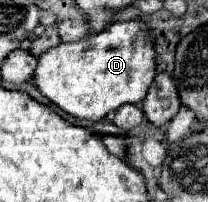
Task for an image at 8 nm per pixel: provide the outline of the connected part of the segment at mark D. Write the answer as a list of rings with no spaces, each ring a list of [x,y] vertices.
[[[129,19],[129,21],[117,21],[113,27],[107,27],[101,31],[101,35],[87,35],[81,41],[73,43],[61,43],[49,51],[45,51],[39,57],[39,65],[35,69],[35,85],[39,91],[53,101],[63,111],[79,117],[79,119],[91,119],[99,121],[107,117],[111,111],[117,111],[125,103],[141,103],[145,99],[147,89],[157,73],[155,63],[155,35],[147,27],[141,27],[141,19]]]

